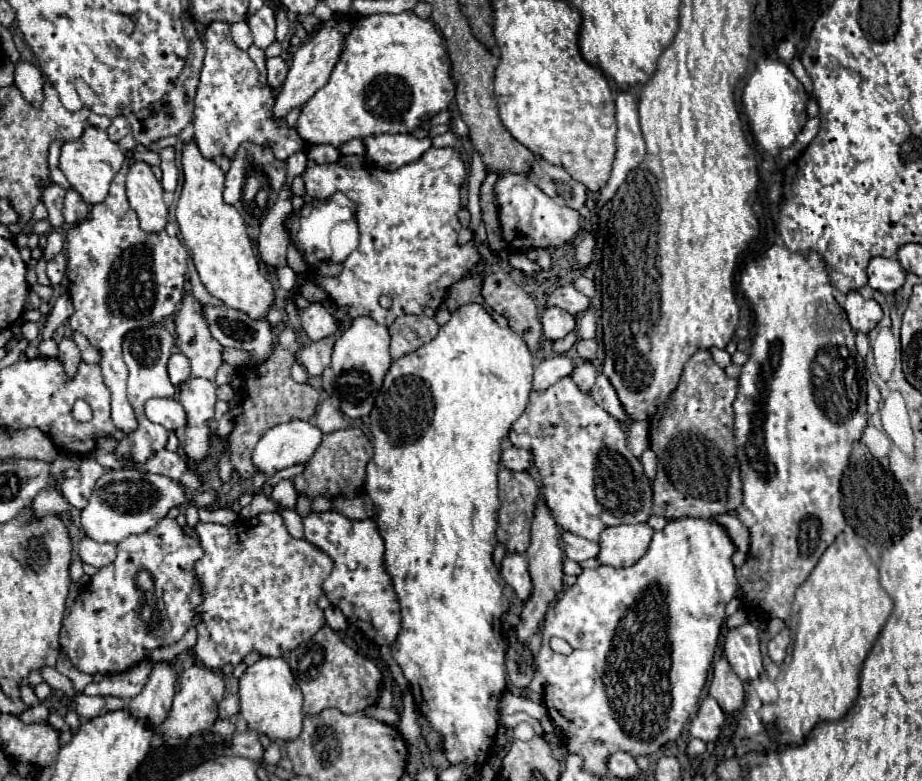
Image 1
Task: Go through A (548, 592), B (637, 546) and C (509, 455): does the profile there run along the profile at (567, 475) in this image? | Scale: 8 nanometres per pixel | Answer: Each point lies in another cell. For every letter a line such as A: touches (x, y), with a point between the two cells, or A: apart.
A: touches (551, 511)
B: touches (620, 524)
C: touches (524, 448)

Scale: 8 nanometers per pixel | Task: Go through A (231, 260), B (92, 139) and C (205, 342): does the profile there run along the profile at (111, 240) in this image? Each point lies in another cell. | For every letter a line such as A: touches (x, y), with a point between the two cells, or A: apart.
A: touches (185, 246)
B: touches (111, 181)
C: touches (179, 303)

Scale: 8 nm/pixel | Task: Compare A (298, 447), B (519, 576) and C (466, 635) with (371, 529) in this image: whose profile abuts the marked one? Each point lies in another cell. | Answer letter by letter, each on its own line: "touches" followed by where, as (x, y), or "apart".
A: apart
B: apart
C: touches (391, 578)

